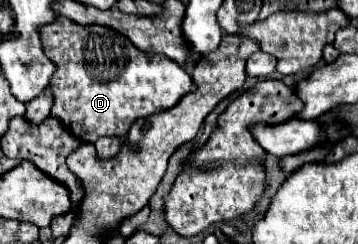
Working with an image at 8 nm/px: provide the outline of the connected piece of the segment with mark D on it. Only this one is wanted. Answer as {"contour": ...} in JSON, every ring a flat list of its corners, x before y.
{"contour":[[61,18,41,30,43,36,43,50,47,58,57,64,57,72,51,78,51,94,53,94,53,108,51,116,61,120,63,126,83,142,95,142,101,136,127,136,129,126,143,116,151,116,159,110,167,110,175,106,185,94,195,90,193,78,171,58,162,54,146,54,135,48,127,36,115,32,107,26,91,24,75,24,69,18]]}

